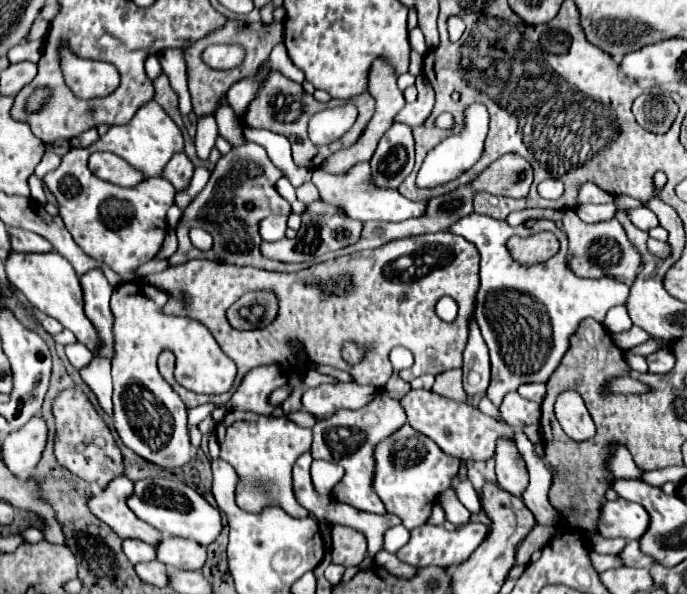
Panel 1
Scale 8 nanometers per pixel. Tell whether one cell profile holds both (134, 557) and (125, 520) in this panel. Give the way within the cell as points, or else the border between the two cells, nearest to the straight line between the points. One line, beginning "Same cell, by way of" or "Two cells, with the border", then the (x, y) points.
Two cells, with the border (124, 540), (138, 539), (139, 541), (144, 541), (145, 543), (150, 543), (151, 545), (157, 546)

